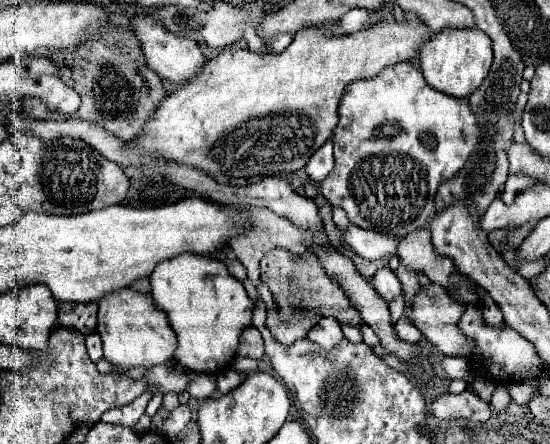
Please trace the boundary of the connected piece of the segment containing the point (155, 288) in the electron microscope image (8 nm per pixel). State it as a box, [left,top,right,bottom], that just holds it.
[151,254,253,374]

